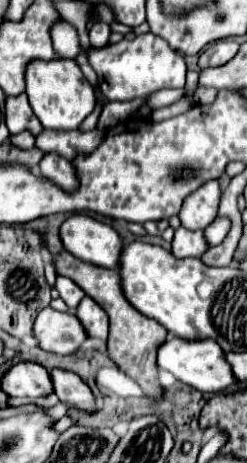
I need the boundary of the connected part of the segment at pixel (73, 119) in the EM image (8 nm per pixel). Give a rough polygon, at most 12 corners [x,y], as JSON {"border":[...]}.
{"border":[[34,60],[26,94],[46,130],[78,130],[96,106],[74,60]]}

